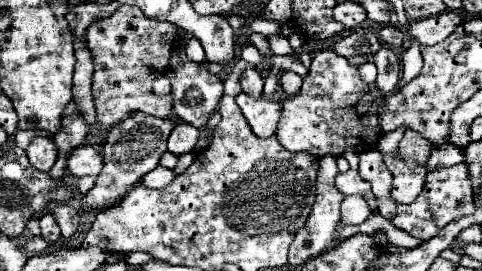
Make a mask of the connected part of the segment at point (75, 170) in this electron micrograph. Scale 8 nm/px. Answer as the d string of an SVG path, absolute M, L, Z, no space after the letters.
M81 144L71 150L71 156L67 160L67 170L75 178L99 176L99 172L103 170L103 158L91 144Z

